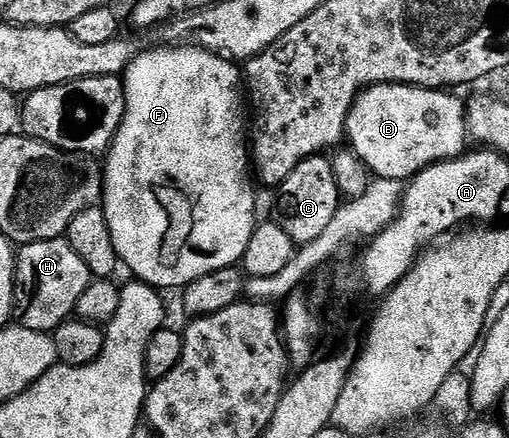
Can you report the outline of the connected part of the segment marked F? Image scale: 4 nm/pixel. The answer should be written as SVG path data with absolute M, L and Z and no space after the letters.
M196 45L161 48L150 49L147 53L146 50L139 52L133 63L126 68L124 74L126 110L118 134L115 135L104 157L104 188L100 204L108 215L108 228L112 230L112 243L116 243L119 262L125 268L127 265L134 272L133 276L145 285L153 285L159 291L167 291L166 289L182 291L193 281L200 279L200 275L208 275L212 271L220 271L220 267L238 265L241 262L256 226L253 215L253 195L256 185L252 180L252 157L248 152L248 141L247 138L246 141L242 138L244 77L239 66L225 56L210 53L207 49L199 49Z

